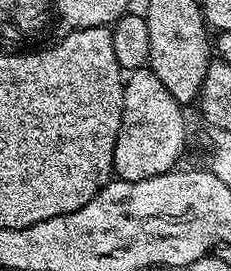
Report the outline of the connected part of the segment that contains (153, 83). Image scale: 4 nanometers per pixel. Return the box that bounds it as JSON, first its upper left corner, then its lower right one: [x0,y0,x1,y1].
[114,66,186,181]

